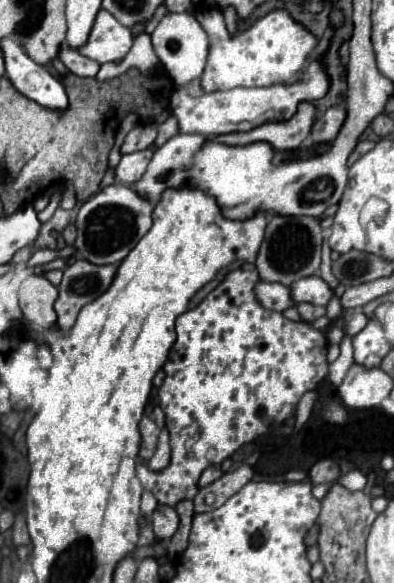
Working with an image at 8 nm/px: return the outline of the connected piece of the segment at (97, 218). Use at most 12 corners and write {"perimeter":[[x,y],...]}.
{"perimeter":[[128,184],[80,206],[74,246],[118,264],[150,230],[152,208]]}

